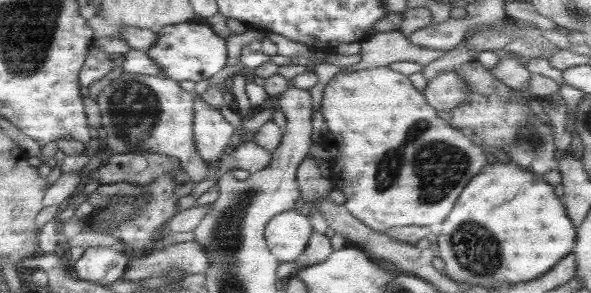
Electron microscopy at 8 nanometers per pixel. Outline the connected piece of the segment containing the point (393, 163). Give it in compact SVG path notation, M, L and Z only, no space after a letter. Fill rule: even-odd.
M388 66L359 69L351 72L341 71L332 77L324 87L320 109L324 123L328 127L328 133L325 135L330 141L334 141L333 150L330 151L330 176L328 179L332 182L333 189L339 189L344 193L346 201L343 206L358 221L364 222L364 225L378 233L384 234L386 230L410 225L437 228L447 218L464 186L474 178L474 175L482 172L482 167L486 166L488 153L484 148L474 145L460 130L454 129L446 120L440 118L437 114L438 111L428 105L424 94L412 86L408 76L396 72Z

